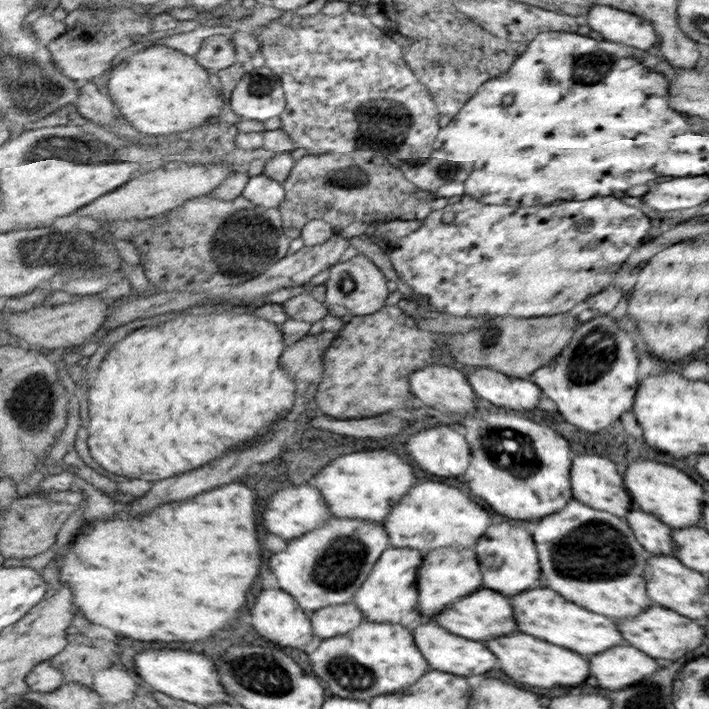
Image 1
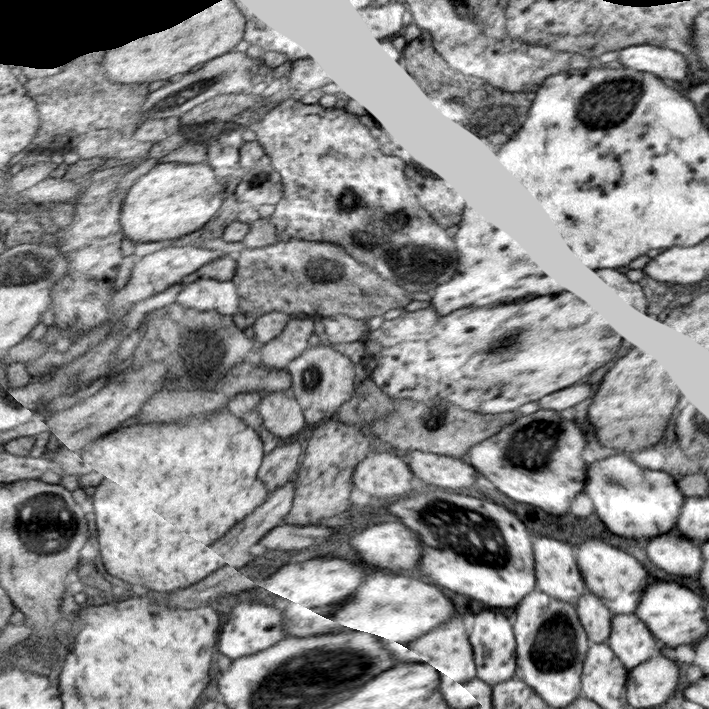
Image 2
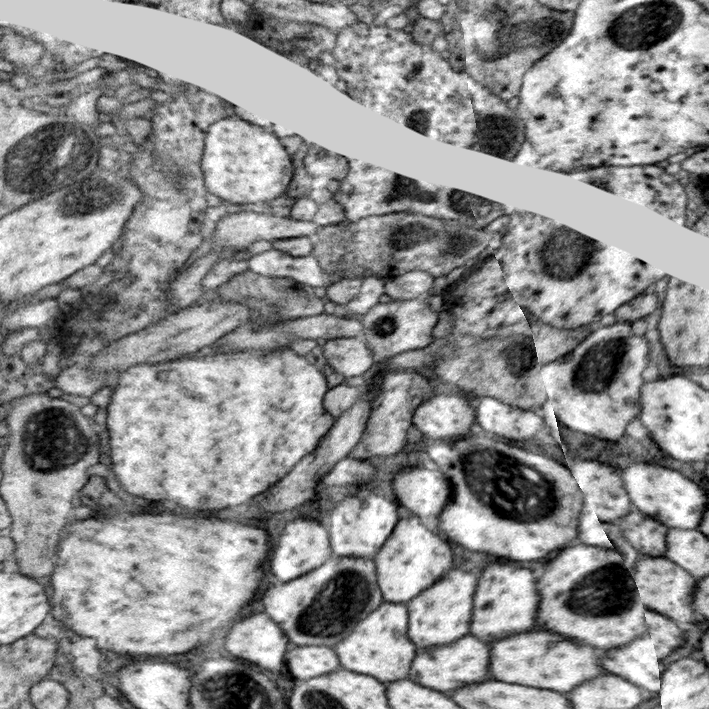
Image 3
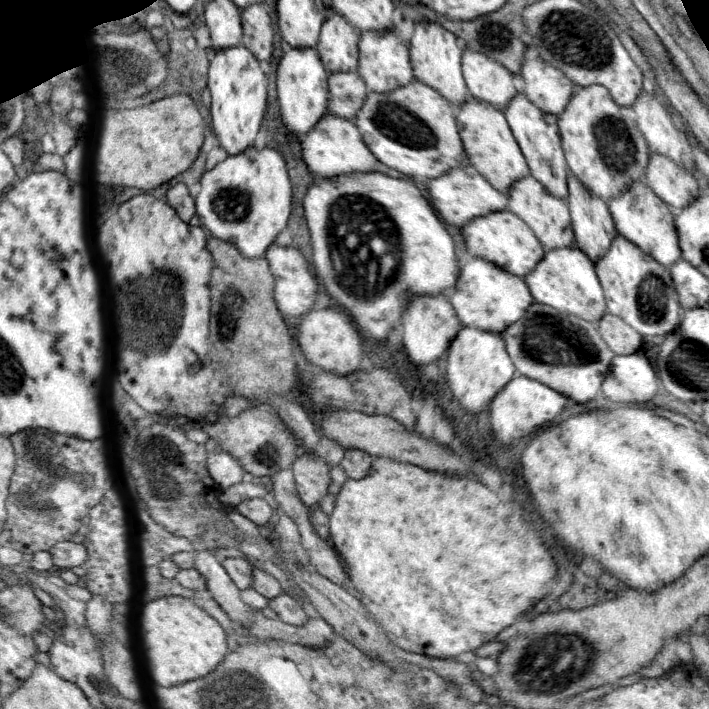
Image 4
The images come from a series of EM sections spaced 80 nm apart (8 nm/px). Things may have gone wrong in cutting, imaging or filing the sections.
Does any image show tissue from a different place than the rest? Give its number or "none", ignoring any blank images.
none

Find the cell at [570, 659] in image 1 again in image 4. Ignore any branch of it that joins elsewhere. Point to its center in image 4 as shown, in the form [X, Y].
[535, 131]

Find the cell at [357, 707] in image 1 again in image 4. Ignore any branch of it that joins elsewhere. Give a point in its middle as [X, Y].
[692, 285]

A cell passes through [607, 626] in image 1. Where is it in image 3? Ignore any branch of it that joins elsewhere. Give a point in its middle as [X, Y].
[541, 658]

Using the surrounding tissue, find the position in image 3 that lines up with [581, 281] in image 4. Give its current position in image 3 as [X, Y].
[371, 657]

